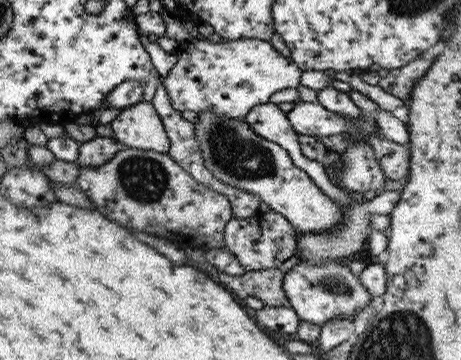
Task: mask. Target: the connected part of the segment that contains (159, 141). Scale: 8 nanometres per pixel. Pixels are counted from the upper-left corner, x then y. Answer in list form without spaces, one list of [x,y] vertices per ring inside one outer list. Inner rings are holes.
[[[152,102],[123,108],[110,124],[117,141],[129,148],[162,154],[170,150],[169,137]]]

